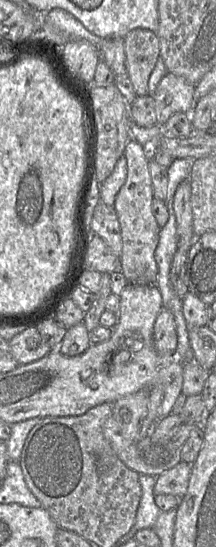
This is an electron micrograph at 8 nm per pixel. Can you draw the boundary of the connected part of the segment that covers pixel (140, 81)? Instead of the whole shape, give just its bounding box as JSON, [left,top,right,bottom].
[124,28,160,96]

